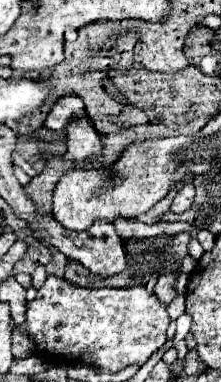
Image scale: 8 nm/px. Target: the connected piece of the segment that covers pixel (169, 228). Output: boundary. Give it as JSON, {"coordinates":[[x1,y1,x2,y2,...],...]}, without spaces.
{"coordinates":[[116,220,114,222,116,232,120,238,152,238,156,234,168,234,174,236,178,232,188,232,190,236,194,236,194,228,184,224,184,222,158,222,158,224,144,224,138,220]]}

